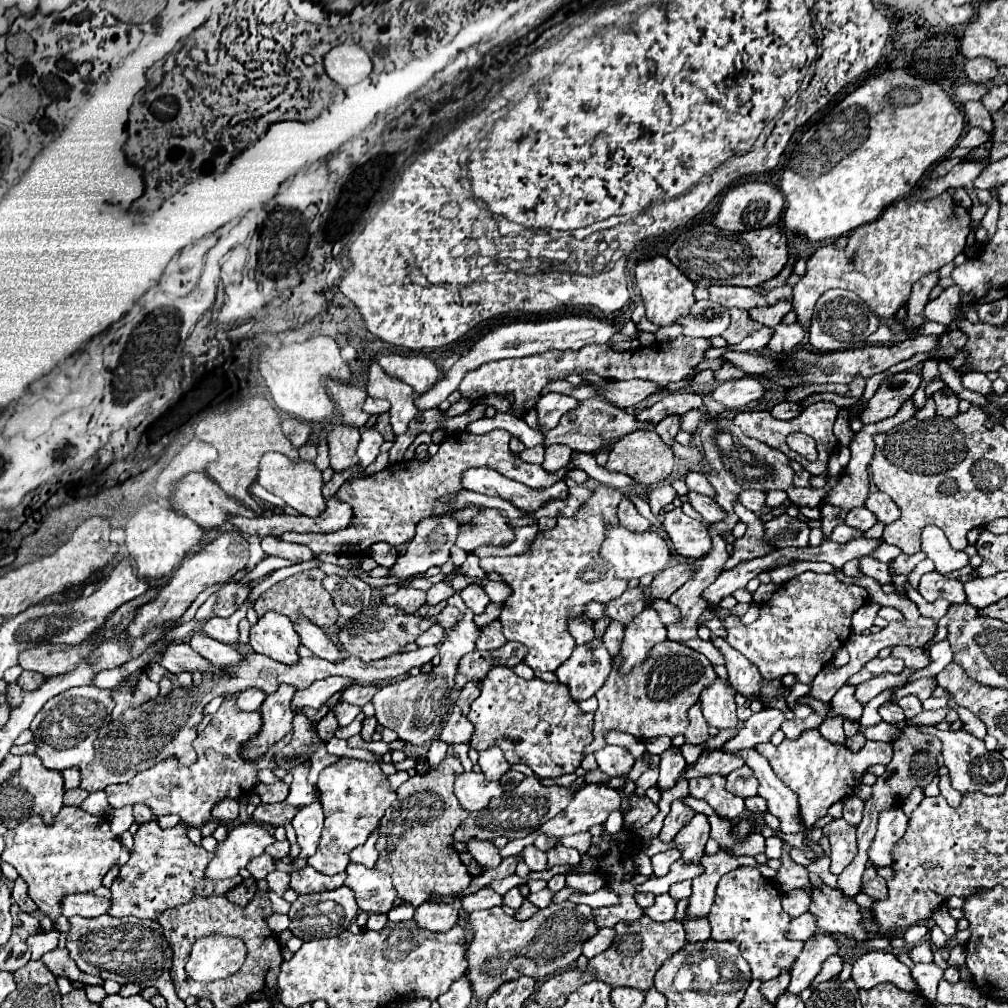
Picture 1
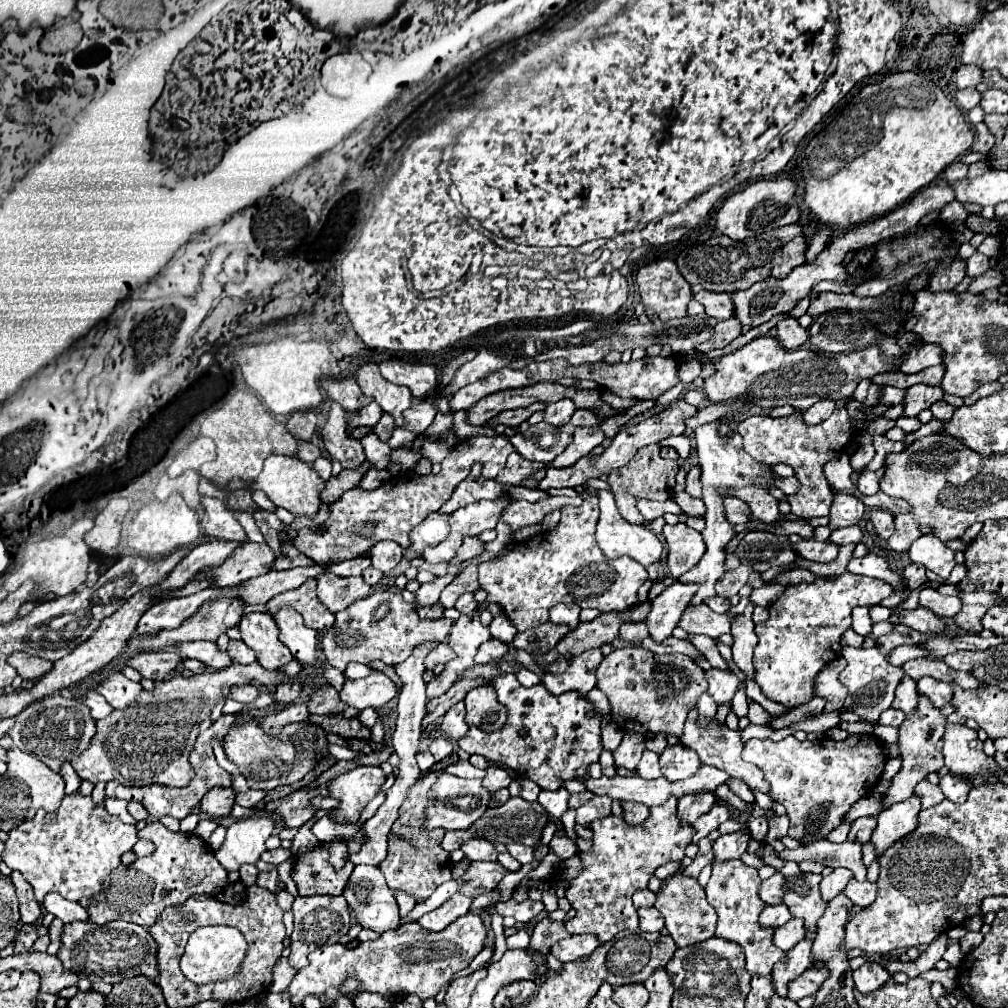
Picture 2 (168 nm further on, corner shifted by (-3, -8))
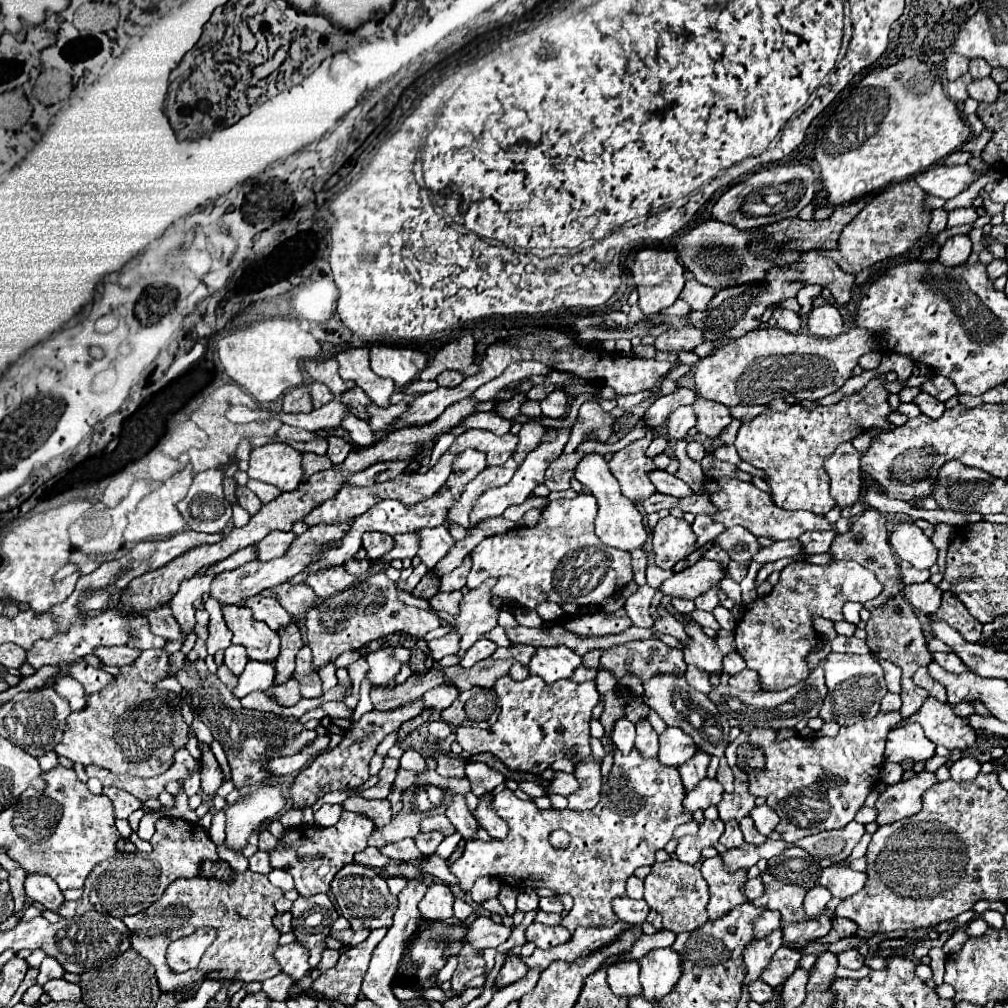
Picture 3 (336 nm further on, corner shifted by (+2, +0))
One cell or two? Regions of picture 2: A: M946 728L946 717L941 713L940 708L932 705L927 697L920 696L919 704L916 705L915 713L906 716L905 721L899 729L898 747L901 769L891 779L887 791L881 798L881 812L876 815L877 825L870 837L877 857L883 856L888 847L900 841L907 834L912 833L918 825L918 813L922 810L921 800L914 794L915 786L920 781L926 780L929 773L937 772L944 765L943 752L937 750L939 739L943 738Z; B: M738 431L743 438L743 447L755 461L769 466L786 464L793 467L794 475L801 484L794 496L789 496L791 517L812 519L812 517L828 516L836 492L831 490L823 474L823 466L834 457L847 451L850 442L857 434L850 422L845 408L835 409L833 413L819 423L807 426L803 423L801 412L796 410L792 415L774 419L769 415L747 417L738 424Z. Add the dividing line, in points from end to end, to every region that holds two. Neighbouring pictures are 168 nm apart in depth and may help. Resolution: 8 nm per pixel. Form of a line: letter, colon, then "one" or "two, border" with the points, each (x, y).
A: two, border (914, 794), (898, 802), (882, 810)
B: one

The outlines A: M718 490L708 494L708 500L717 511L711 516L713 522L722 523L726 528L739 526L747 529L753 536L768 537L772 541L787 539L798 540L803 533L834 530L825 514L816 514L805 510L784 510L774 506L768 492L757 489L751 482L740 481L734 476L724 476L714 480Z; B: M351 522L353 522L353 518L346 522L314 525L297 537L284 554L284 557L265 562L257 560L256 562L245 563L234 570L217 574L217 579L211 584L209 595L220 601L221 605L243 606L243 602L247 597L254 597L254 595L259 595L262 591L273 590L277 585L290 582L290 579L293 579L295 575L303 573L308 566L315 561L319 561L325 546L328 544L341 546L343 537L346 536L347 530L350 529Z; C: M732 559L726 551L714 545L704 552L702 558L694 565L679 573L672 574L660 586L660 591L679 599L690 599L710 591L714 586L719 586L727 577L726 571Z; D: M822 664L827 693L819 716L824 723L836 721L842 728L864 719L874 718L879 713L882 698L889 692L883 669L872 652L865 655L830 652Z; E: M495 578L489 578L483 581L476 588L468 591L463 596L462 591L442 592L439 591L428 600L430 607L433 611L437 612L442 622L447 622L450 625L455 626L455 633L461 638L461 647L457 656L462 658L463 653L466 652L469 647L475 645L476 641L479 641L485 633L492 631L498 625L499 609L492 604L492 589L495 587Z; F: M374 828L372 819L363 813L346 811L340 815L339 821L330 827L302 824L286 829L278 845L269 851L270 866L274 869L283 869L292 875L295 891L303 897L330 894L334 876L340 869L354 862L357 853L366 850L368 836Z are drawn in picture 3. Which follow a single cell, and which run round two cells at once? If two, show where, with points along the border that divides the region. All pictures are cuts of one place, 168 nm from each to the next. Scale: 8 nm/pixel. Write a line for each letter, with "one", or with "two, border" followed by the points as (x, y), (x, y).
A: one
B: one
C: two, border (702, 556), (711, 560), (717, 560), (726, 567)
D: one
E: two, border (463, 596), (459, 609), (455, 614), (452, 615), (443, 611), (437, 612)
F: one

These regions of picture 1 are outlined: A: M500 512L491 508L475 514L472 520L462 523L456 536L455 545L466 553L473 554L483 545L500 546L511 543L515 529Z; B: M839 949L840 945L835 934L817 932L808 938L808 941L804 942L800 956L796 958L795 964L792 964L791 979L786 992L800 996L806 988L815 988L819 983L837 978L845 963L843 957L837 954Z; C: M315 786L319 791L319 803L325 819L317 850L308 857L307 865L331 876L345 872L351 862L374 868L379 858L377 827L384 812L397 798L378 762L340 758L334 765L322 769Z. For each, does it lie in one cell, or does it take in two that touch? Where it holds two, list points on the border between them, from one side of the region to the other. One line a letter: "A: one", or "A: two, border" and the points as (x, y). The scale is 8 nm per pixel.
A: one
B: two, border (836, 954), (831, 954), (821, 964), (819, 970), (809, 983), (810, 986)
C: two, border (376, 830), (374, 829), (364, 839), (362, 844), (358, 844), (348, 854), (350, 862)

